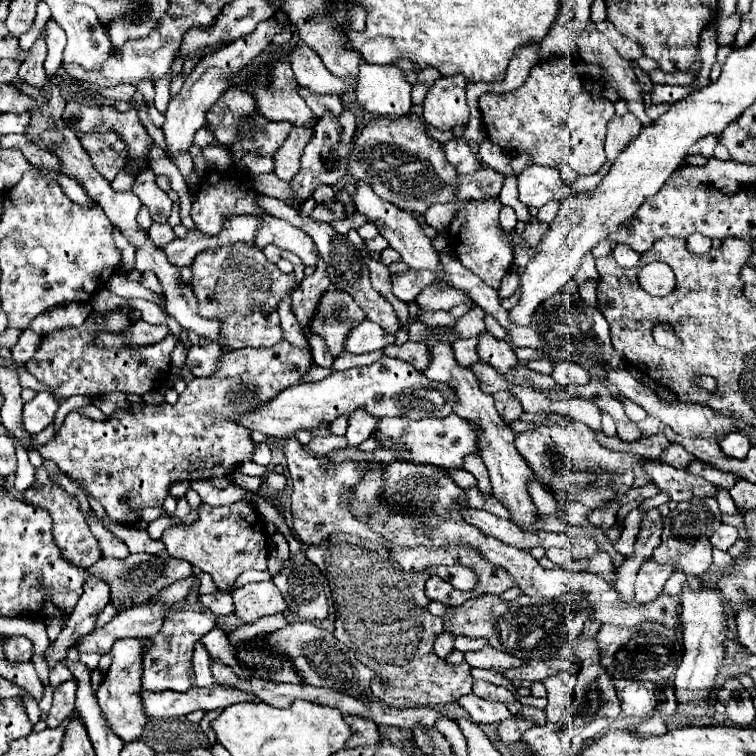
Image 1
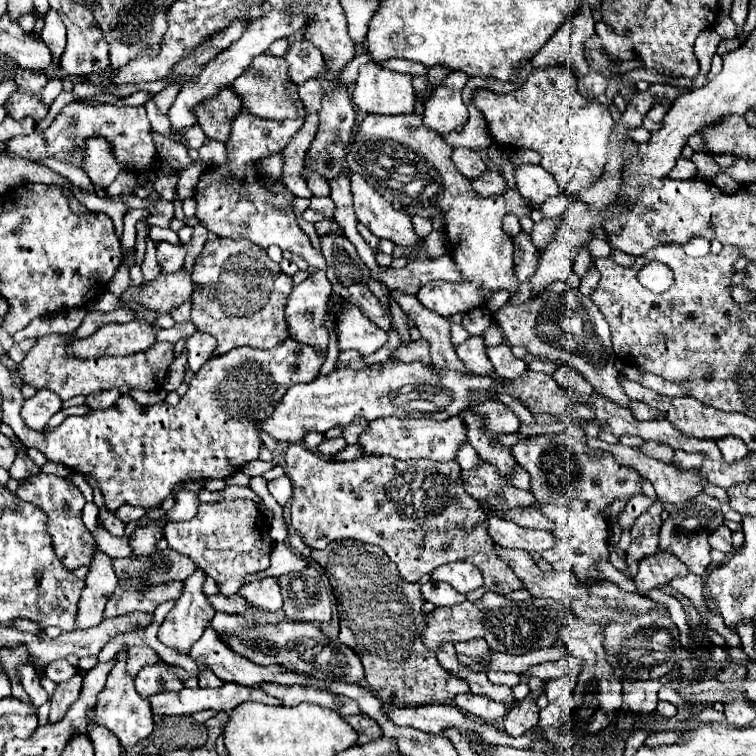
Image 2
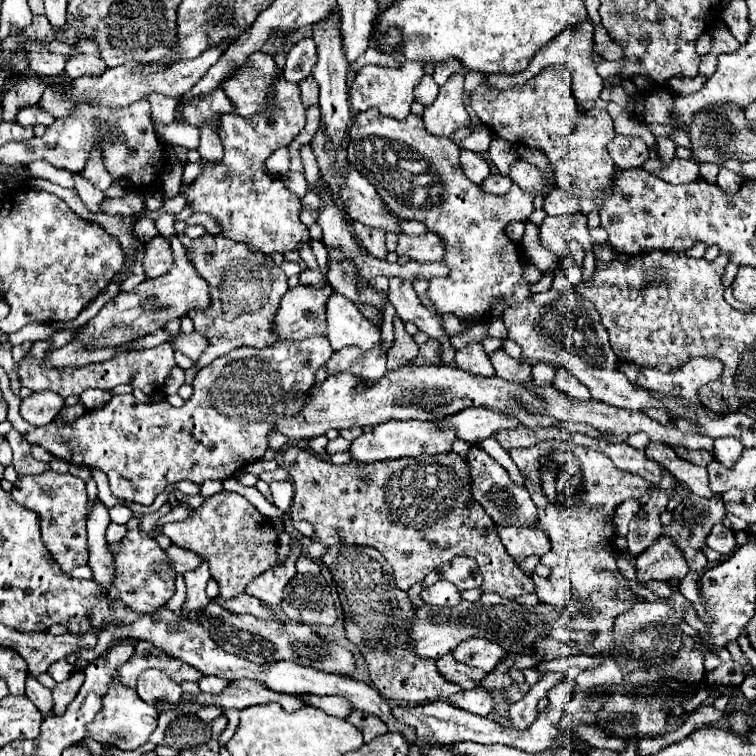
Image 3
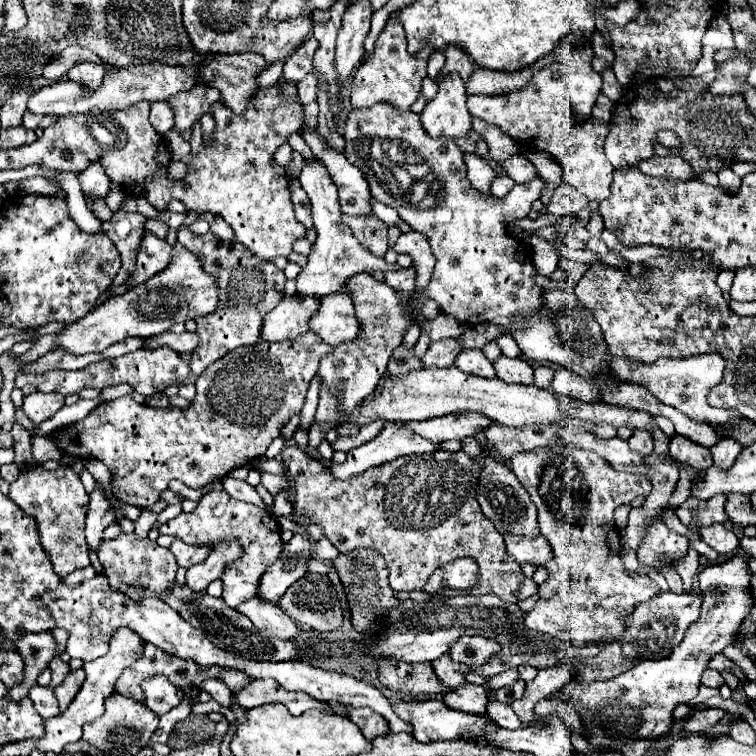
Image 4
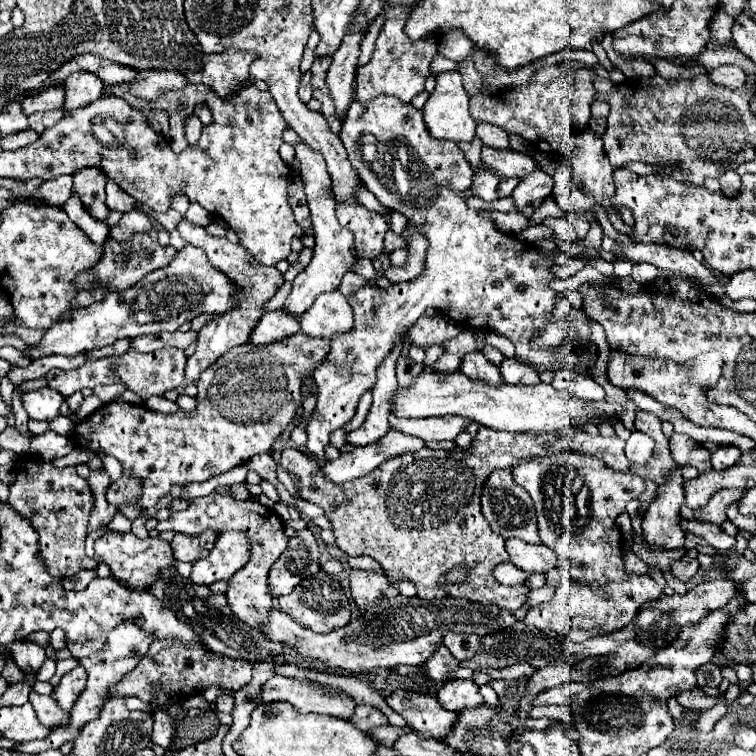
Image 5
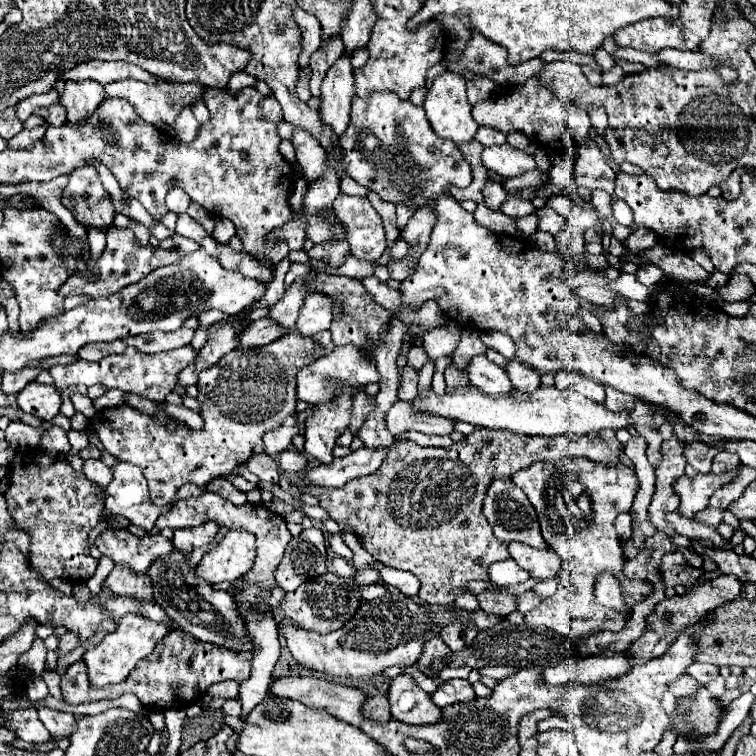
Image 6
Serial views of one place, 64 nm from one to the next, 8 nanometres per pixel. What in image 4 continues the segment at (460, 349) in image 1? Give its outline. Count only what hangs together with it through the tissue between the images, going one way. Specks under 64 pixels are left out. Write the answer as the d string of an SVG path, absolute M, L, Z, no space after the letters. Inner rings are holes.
M464 350L458 358L456 358L456 366L462 372L474 374L474 376L482 376L482 378L492 378L496 376L492 362L482 354L482 350Z

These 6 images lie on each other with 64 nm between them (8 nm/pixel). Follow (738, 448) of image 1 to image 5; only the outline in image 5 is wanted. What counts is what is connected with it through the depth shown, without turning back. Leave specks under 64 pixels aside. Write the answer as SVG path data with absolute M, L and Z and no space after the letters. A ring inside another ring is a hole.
M728 446L728 448L720 448L712 454L712 468L714 470L726 470L730 468L732 464L736 464L740 458L740 450L734 448L734 446Z

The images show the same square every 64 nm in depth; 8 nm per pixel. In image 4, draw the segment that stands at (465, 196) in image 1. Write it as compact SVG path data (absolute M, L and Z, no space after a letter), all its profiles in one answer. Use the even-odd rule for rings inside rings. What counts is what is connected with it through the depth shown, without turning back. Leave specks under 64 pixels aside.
M498 176L496 180L494 180L494 186L492 186L492 194L494 196L498 196L498 198L504 198L510 190L512 190L512 186L514 186L516 182L510 178L510 176Z

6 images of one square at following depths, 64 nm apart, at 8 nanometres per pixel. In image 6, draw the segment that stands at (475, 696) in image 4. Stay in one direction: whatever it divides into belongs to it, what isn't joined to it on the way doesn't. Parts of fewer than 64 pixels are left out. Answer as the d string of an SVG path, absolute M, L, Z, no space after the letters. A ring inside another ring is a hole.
M454 678L454 680L446 680L442 686L438 686L436 692L430 694L432 702L440 708L456 704L456 702L468 702L474 698L474 690L472 684L468 680L462 678Z

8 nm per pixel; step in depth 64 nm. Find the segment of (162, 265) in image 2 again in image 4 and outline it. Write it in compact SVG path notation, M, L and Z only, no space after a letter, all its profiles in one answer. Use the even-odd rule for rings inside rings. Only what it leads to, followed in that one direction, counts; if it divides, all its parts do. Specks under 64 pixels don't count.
M146 232L140 240L138 250L136 250L134 272L130 272L130 276L126 278L126 284L128 286L142 284L150 276L154 276L156 272L166 268L168 260L170 260L170 252L172 252L172 246L168 242L164 242L164 240L156 238L154 234Z

